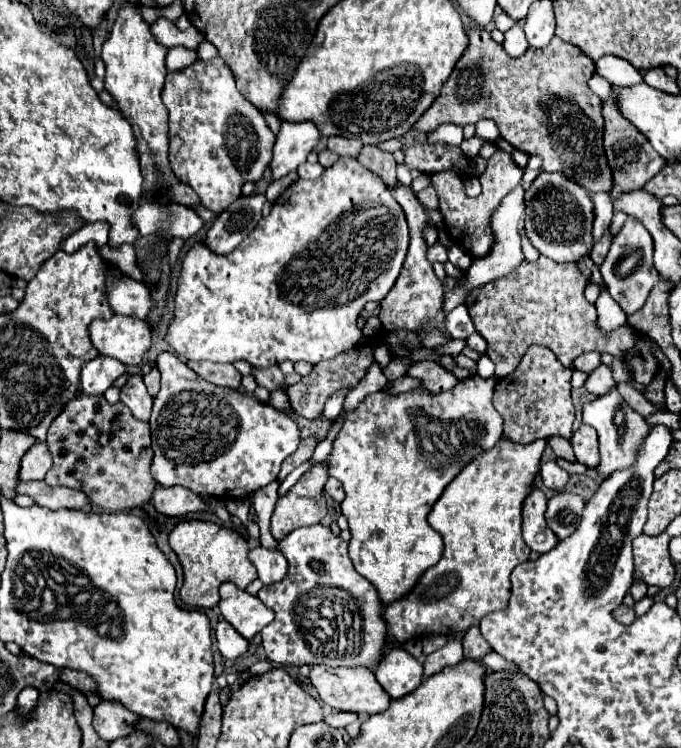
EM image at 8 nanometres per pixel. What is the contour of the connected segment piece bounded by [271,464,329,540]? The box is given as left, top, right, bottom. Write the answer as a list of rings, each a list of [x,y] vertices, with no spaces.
[[[313,466],[301,480],[277,500],[275,512],[271,516],[271,534],[275,540],[285,538],[291,530],[299,526],[319,524],[327,516],[323,486],[327,482],[327,466]]]

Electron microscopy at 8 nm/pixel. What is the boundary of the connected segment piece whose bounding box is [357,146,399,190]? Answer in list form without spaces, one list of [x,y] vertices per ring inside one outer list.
[[[363,146],[361,154],[357,156],[357,162],[363,164],[373,174],[377,174],[389,190],[395,190],[395,186],[399,184],[397,178],[395,178],[397,162],[395,162],[391,152],[383,152],[377,146]]]

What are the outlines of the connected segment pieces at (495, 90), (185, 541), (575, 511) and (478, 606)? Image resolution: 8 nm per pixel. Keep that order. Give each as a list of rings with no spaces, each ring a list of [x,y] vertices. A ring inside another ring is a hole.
[[[473,28],[469,32],[469,48],[457,62],[449,80],[443,84],[439,98],[429,106],[429,110],[415,122],[413,130],[429,134],[441,124],[455,124],[465,128],[467,124],[477,124],[483,118],[491,118],[503,140],[513,148],[539,154],[543,158],[543,170],[563,172],[567,178],[577,180],[589,192],[611,192],[611,170],[603,154],[603,116],[601,98],[587,90],[587,78],[595,72],[595,64],[577,47],[554,36],[549,45],[542,49],[529,47],[521,58],[511,58],[501,44],[493,42],[491,34],[483,28]]]
[[[185,520],[179,522],[169,534],[169,546],[177,554],[183,566],[183,586],[181,586],[181,600],[195,608],[215,608],[219,604],[219,586],[223,582],[233,582],[239,588],[247,588],[249,582],[257,578],[255,566],[251,566],[247,554],[249,544],[247,540],[225,526],[219,526],[209,520]]]
[[[559,492],[553,498],[549,498],[545,518],[549,528],[555,532],[559,540],[571,536],[577,530],[581,522],[583,506],[585,502],[577,494],[571,494],[571,492]]]
[[[509,438],[501,440],[491,448],[477,454],[443,490],[441,498],[433,504],[429,512],[429,524],[439,534],[445,534],[445,550],[441,560],[425,570],[417,586],[401,600],[385,608],[385,622],[389,624],[389,640],[405,642],[421,634],[455,634],[467,632],[471,626],[479,626],[479,618],[491,610],[503,610],[507,598],[511,596],[511,570],[529,558],[529,548],[521,538],[521,508],[531,494],[535,472],[541,466],[541,454],[547,446],[545,440],[535,440],[531,444],[515,444]]]

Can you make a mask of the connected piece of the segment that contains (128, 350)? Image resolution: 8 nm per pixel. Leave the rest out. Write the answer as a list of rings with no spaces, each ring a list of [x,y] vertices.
[[[117,314],[109,320],[95,318],[89,326],[89,334],[99,354],[117,358],[125,366],[139,366],[151,346],[151,330],[147,322],[139,318]]]

